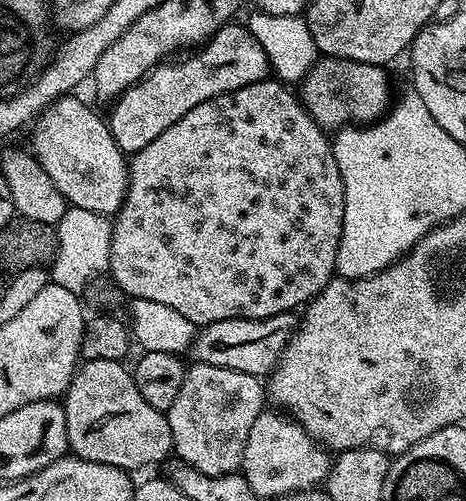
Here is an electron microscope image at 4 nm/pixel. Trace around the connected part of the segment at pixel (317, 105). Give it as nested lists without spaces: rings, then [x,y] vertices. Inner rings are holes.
[[[323,57],[311,66],[302,79],[300,101],[312,120],[316,120],[316,124],[327,132],[337,131],[347,124],[376,122],[392,105],[390,78],[385,72],[382,66]]]

